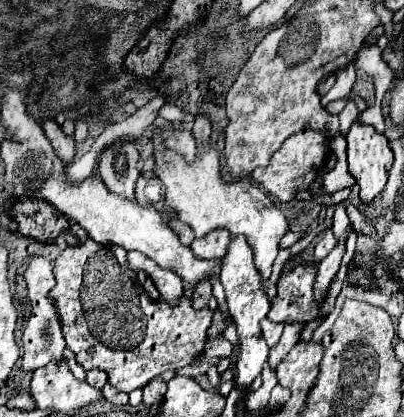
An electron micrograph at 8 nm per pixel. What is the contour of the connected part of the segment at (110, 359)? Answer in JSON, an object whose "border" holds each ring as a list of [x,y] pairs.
{"border":[[[87,238],[79,246],[69,246],[63,250],[63,254],[53,262],[53,274],[55,274],[55,288],[51,290],[51,298],[55,300],[59,318],[63,322],[63,334],[67,340],[69,350],[73,350],[75,360],[85,370],[103,370],[109,376],[109,384],[119,392],[131,392],[137,388],[143,388],[149,380],[155,376],[189,366],[191,360],[201,354],[205,340],[207,340],[207,328],[211,326],[213,312],[209,308],[193,310],[189,298],[181,298],[179,306],[169,306],[167,302],[153,302],[137,282],[137,274],[133,270],[127,270],[123,248],[115,244],[97,244],[95,240]]]}

